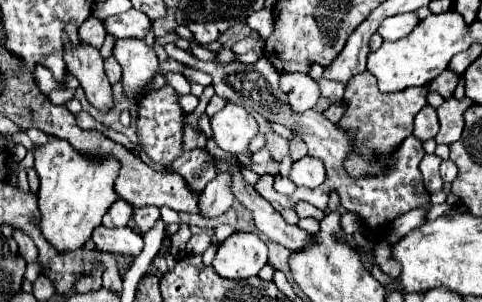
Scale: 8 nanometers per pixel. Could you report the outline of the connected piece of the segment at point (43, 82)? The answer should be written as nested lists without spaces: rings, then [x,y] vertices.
[[[39,67],[39,69],[35,71],[35,77],[37,77],[39,89],[41,89],[45,95],[47,95],[51,89],[65,89],[65,85],[55,85],[55,79],[51,77],[51,71],[49,71],[49,69]]]

